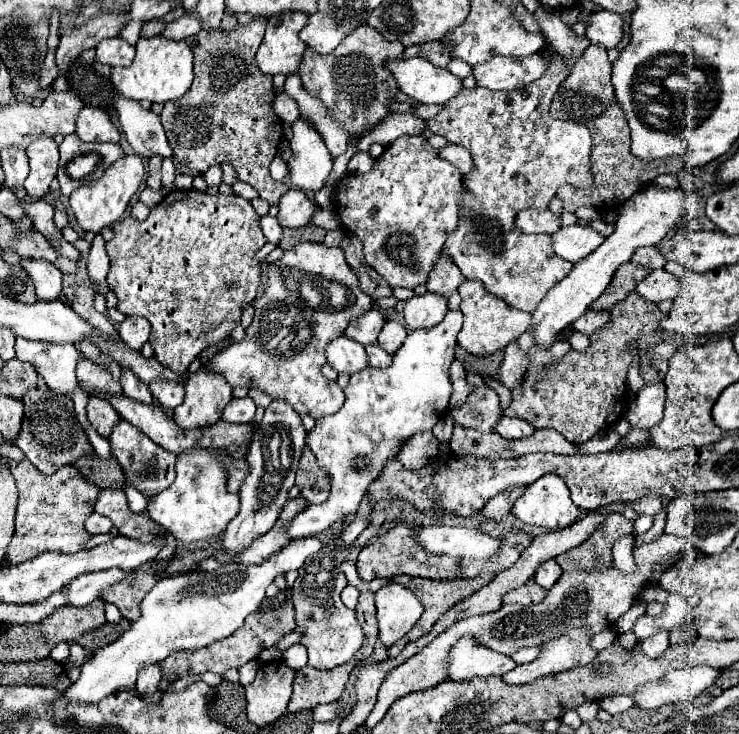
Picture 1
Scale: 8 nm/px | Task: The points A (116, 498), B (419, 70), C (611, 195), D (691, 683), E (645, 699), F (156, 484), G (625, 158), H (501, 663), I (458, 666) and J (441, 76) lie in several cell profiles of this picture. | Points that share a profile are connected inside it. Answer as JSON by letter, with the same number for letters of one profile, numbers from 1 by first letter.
{"A":1,"B":2,"C":3,"D":4,"E":4,"F":5,"G":3,"H":6,"I":6,"J":2}

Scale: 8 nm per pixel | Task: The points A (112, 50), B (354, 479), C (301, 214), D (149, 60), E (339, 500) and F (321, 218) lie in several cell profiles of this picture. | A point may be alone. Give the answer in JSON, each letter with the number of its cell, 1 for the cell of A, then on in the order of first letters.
{"A":1,"B":2,"C":3,"D":4,"E":2,"F":5}

